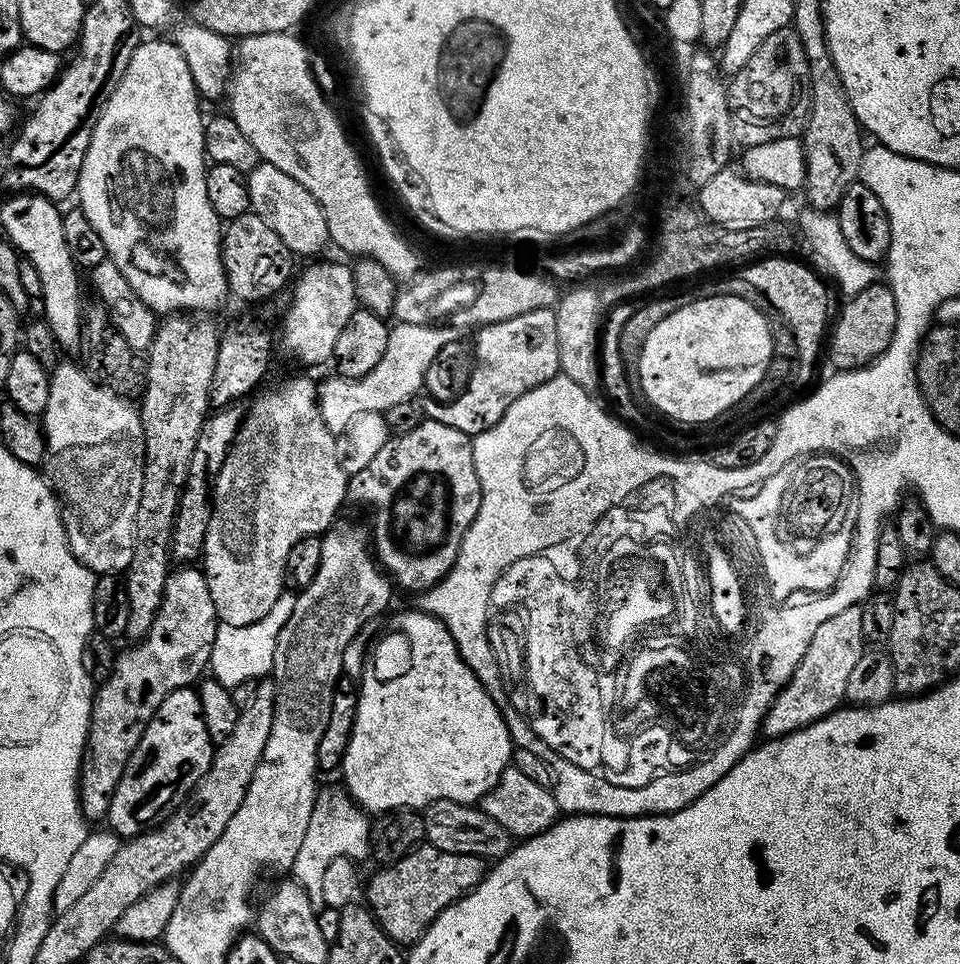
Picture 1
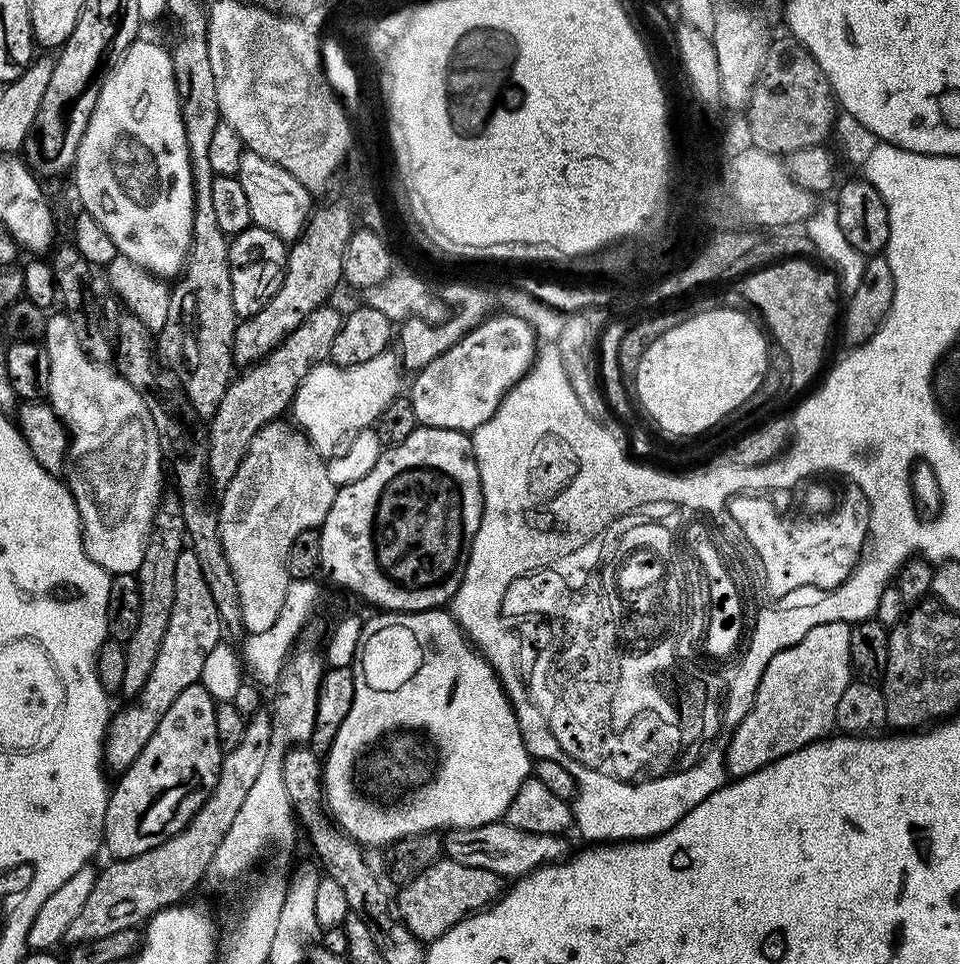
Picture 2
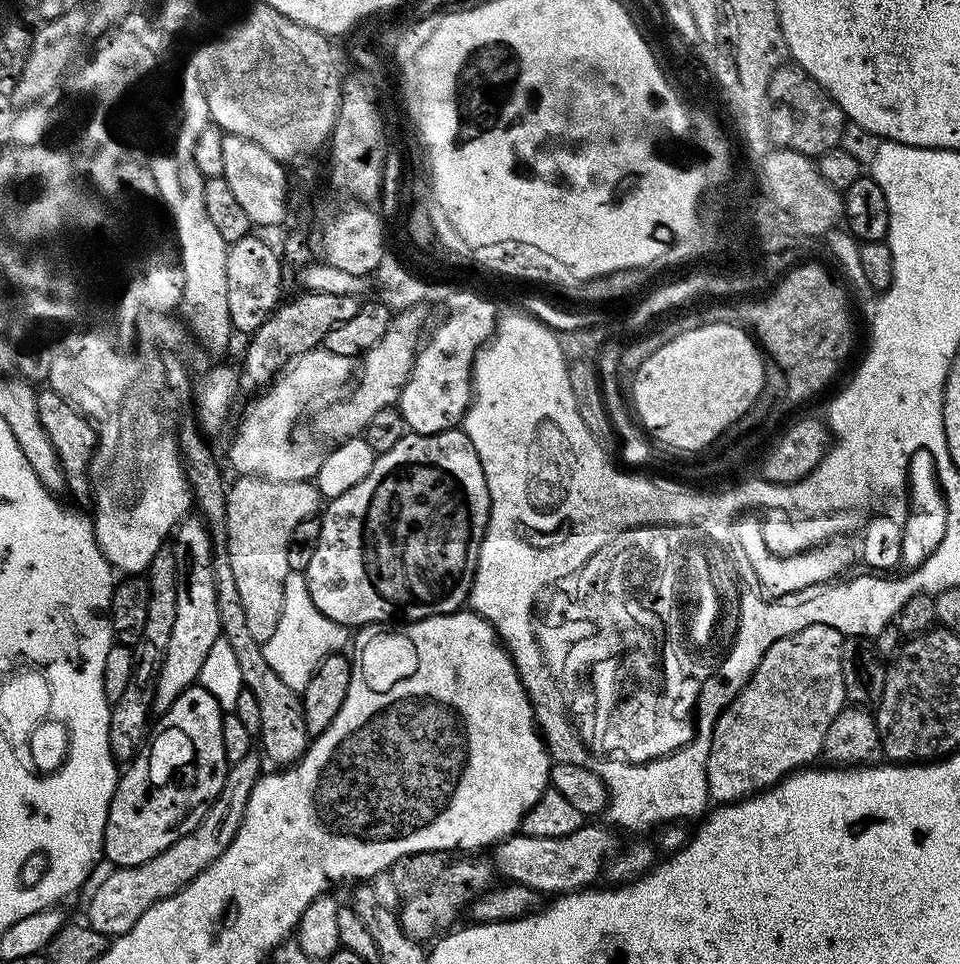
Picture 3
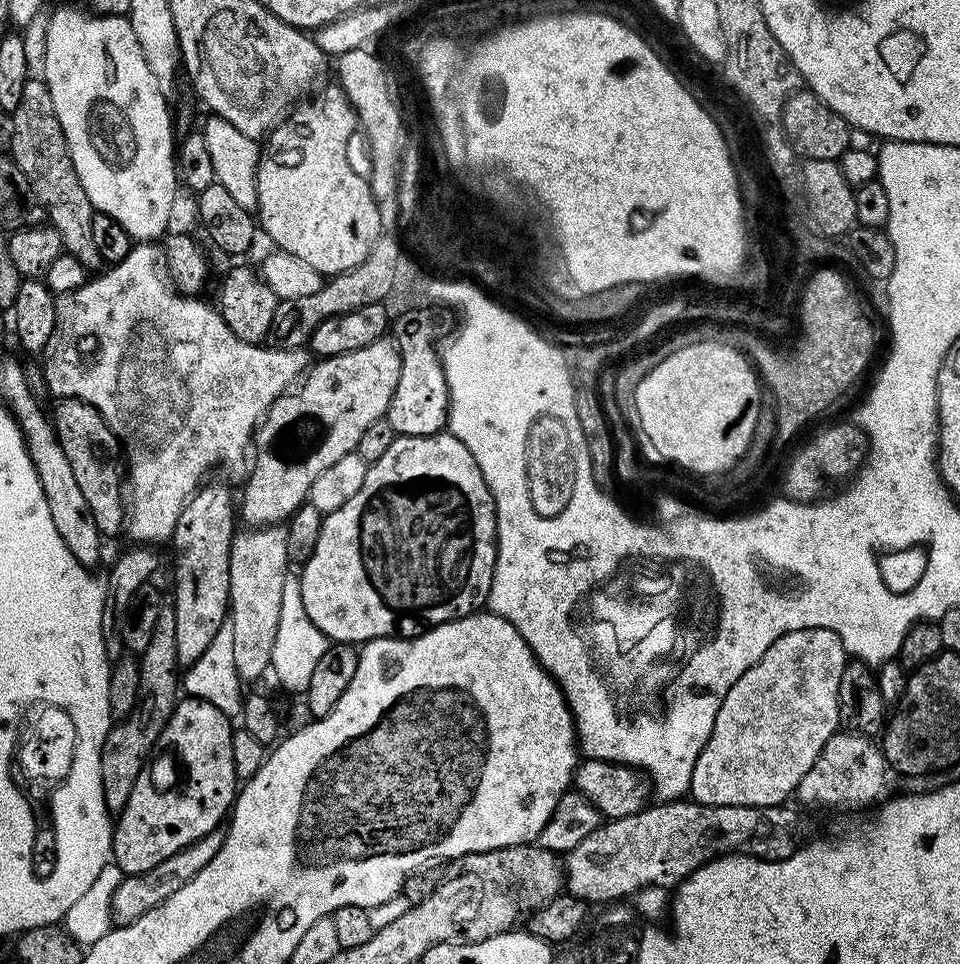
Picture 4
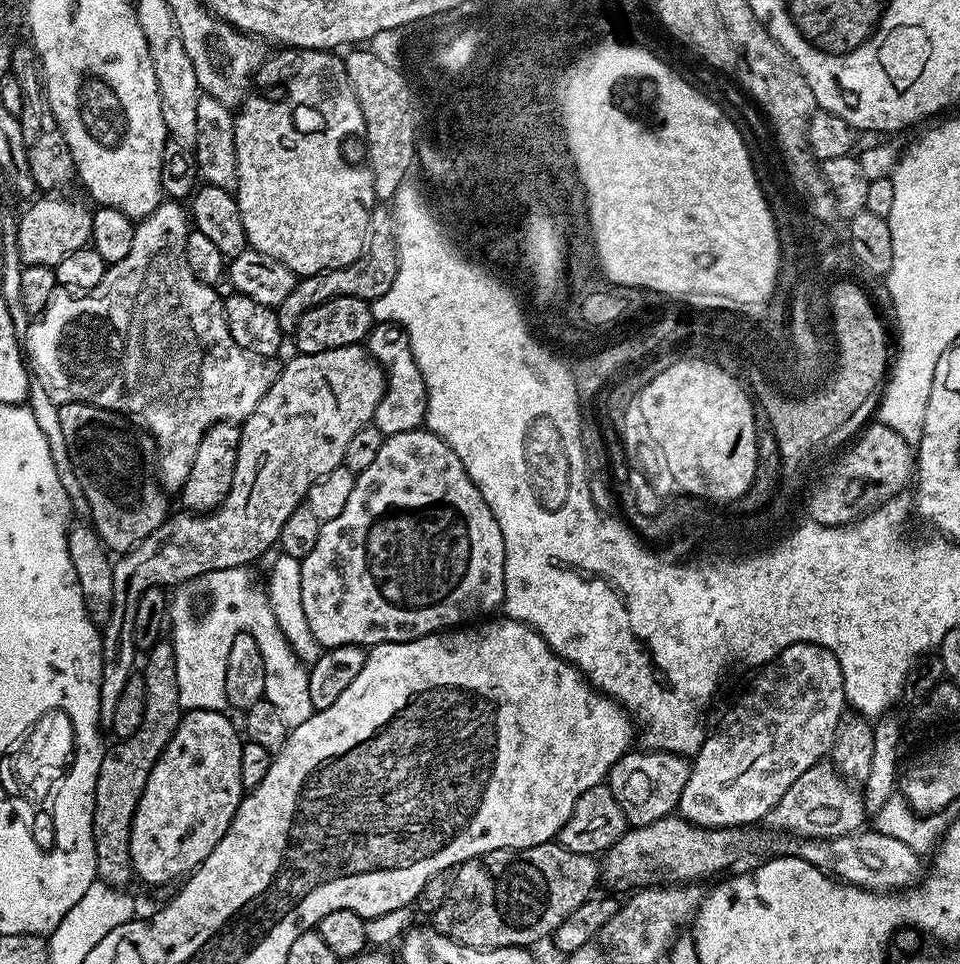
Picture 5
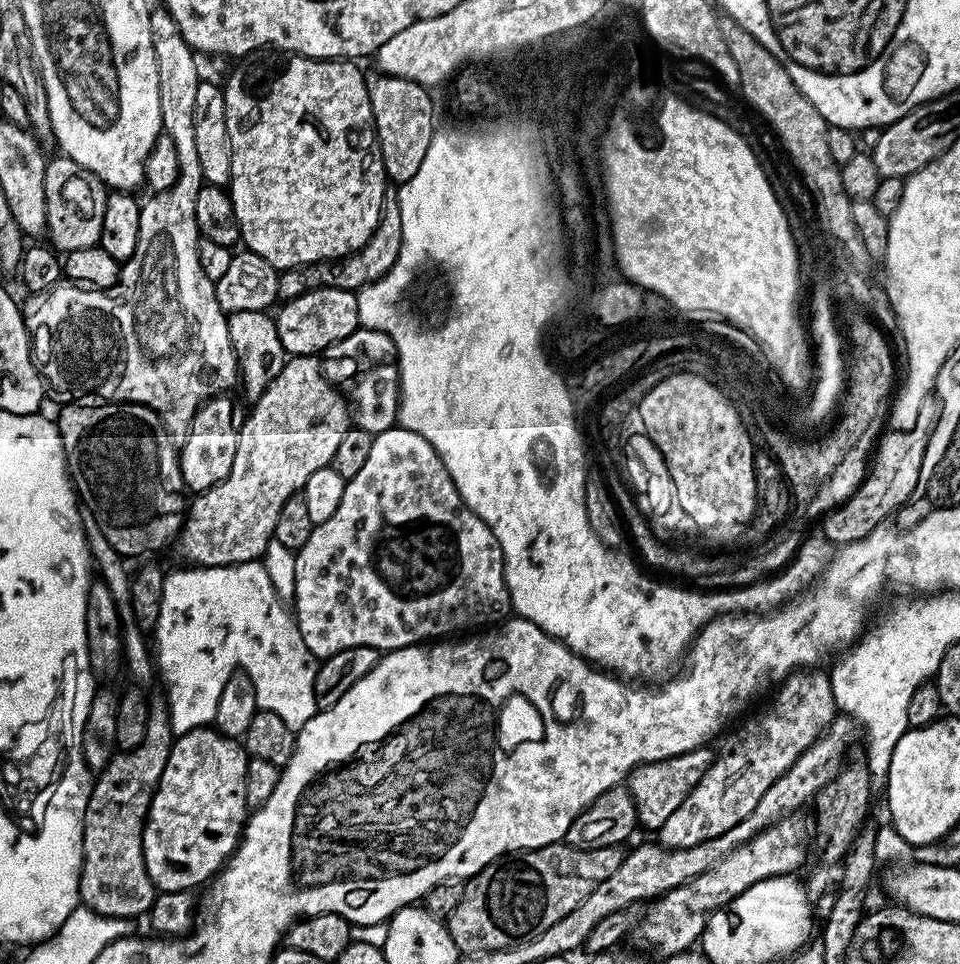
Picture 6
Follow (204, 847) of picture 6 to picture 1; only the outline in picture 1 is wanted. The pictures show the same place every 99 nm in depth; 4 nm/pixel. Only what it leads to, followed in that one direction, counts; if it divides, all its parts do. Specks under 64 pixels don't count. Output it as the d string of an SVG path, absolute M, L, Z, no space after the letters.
M189 686L174 690L174 694L167 696L162 706L158 706L154 718L150 718L138 746L134 746L126 762L126 770L122 770L122 778L114 790L114 798L110 802L110 810L106 817L107 827L121 838L141 836L148 829L155 828L173 809L187 800L189 792L203 778L206 770L210 770L213 751L214 741L206 730L196 688Z

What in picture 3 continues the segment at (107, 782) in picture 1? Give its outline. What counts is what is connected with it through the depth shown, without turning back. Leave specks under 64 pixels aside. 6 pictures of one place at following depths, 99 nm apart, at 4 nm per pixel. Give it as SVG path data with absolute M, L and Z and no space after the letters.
M196 514L185 515L174 529L170 547L178 570L178 618L174 618L174 634L170 634L168 653L164 655L160 672L156 675L156 693L152 703L156 714L170 710L170 706L174 706L174 698L199 681L210 648L221 638L212 569L212 540L204 520Z

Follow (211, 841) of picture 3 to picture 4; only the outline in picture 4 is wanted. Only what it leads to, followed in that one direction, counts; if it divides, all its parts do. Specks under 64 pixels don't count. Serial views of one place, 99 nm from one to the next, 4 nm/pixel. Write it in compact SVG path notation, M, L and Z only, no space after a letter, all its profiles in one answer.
M223 831L211 832L198 842L178 850L178 854L166 858L166 862L158 862L158 866L154 866L154 870L146 870L137 876L125 876L118 888L114 890L112 920L117 925L132 924L138 918L142 918L142 914L154 910L154 906L166 902L166 898L170 898L170 894L174 894L174 890L182 890L182 886L186 886L186 882L190 882L190 878L194 878L194 874L198 874L210 863L210 858L214 858L214 854L218 854L218 850L222 850L223 841Z

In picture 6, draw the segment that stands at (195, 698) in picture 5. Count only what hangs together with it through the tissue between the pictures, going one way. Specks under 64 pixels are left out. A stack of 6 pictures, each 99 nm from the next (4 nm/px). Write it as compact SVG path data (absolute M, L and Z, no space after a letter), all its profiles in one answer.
M251 560L250 562L242 562L241 564L227 564L226 566L214 566L213 568L201 568L199 566L183 566L184 568L176 568L173 572L169 571L164 578L164 589L162 590L162 610L158 614L158 622L154 629L154 637L156 636L156 648L154 644L154 663L158 669L159 679L164 679L164 690L168 701L168 713L170 714L170 722L172 730L176 736L186 734L195 728L202 728L211 725L216 718L218 710L218 699L221 698L222 689L226 686L226 682L231 678L233 672L243 672L245 676L250 678L250 682L254 686L254 694L256 695L256 707L262 711L273 711L278 714L282 721L293 730L299 730L302 726L306 726L306 722L312 716L316 715L318 709L316 707L316 699L314 698L314 678L316 677L316 669L318 667L317 657L306 646L306 642L302 642L302 634L298 630L293 613L286 609L285 601L280 600L274 585L270 582L270 577L266 572L266 566L260 560Z

